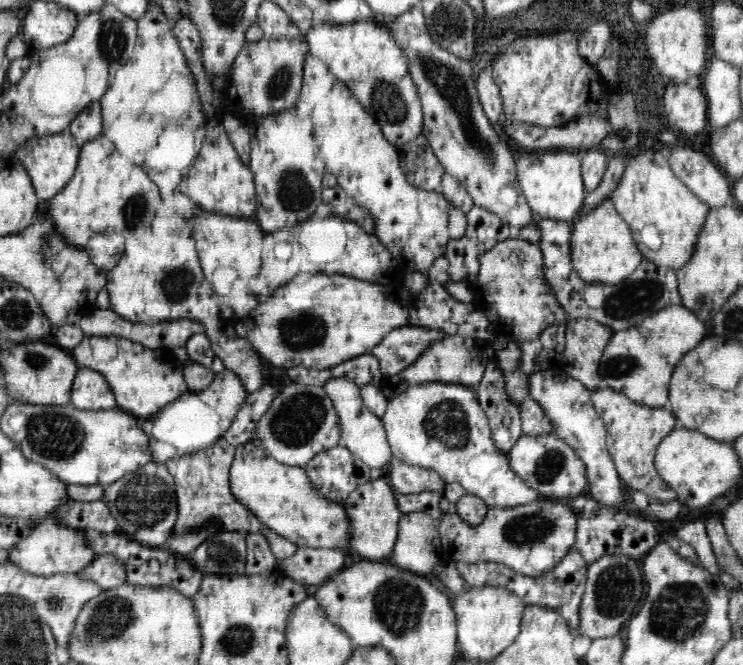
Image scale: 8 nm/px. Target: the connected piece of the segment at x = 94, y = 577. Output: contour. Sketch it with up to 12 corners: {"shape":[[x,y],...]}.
{"shape":[[100,554],[77,575],[110,591],[126,583],[124,565]]}

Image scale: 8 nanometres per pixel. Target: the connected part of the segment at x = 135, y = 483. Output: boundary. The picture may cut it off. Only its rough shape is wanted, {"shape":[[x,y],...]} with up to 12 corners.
{"shape":[[153,461],[104,489],[124,534],[163,548],[177,519],[175,480]]}

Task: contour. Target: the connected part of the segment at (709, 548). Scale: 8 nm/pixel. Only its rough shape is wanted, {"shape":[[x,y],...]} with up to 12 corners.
{"shape":[[690,520],[673,535],[693,546],[701,564],[719,571],[702,521]]}

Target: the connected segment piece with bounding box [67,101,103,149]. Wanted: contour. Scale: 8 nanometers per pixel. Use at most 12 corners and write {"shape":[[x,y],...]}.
{"shape":[[86,105],[67,132],[81,149],[101,136],[102,108]]}

